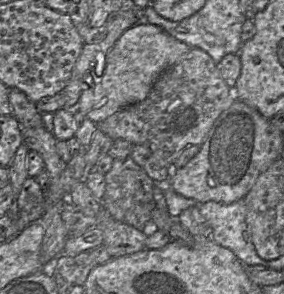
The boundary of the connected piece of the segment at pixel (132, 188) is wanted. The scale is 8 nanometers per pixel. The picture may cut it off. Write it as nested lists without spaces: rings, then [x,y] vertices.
[[[129,156],[124,160],[114,160],[112,169],[105,175],[106,192],[102,199],[105,209],[118,222],[143,231],[152,228],[152,212],[156,208],[153,190],[156,183],[142,167]]]

